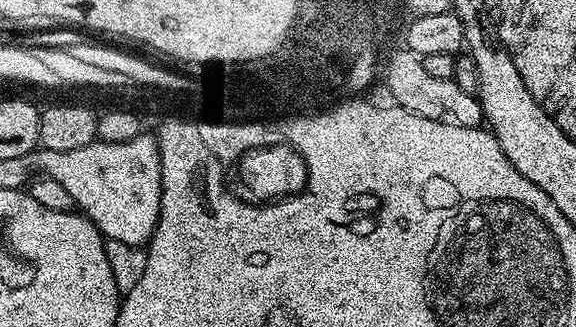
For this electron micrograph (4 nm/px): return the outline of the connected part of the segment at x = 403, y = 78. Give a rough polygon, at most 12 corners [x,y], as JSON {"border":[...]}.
{"border":[[415,53],[382,81],[401,109],[450,127],[481,128],[479,96],[434,79]]}

